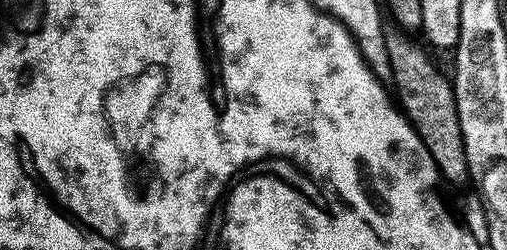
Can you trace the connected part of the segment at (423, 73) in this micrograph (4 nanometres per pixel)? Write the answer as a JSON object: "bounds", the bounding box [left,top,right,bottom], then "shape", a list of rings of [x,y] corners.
{"bounds":[386,29,470,184],"shape":[[[390,29],[386,32],[388,61],[392,69],[392,91],[396,96],[397,106],[424,141],[428,153],[432,153],[432,161],[437,165],[443,180],[447,184],[467,182],[470,170],[464,153],[464,137],[460,133],[460,117],[456,113],[453,82],[448,78],[447,72],[445,75],[430,60],[431,52],[419,43],[405,30]]]}

